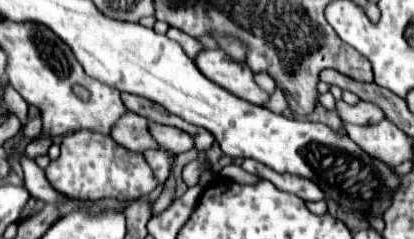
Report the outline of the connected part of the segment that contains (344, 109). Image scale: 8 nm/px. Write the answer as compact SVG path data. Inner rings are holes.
M360 100L356 106L348 106L346 102L336 102L336 110L342 118L342 122L350 124L376 124L384 118L384 112L380 106L374 106L370 102Z

